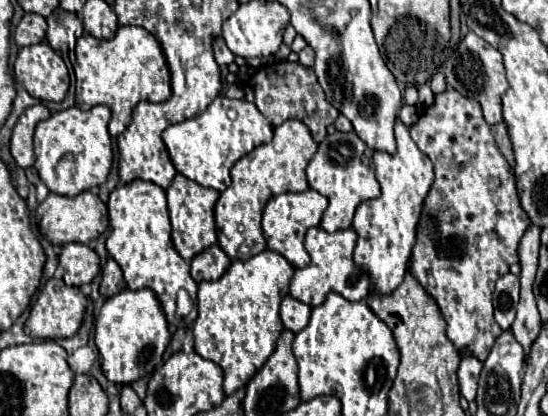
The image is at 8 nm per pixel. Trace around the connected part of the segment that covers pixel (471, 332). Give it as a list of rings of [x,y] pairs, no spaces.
[[[456,90],[436,94],[434,104],[426,108],[410,126],[410,134],[416,146],[434,164],[434,184],[426,194],[416,228],[416,244],[412,248],[412,274],[440,306],[448,322],[446,334],[460,356],[474,356],[484,362],[494,340],[502,334],[502,328],[492,316],[494,284],[508,272],[510,264],[518,262],[516,248],[530,220],[520,206],[514,172],[506,158],[500,154],[490,126],[486,124],[482,108],[476,100],[470,100]]]

